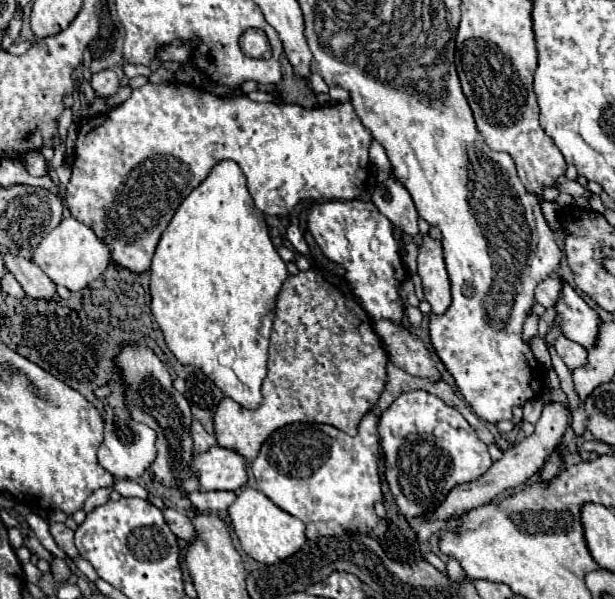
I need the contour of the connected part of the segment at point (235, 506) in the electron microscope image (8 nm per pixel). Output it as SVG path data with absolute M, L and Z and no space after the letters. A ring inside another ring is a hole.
M246 487L238 493L236 501L230 505L228 509L230 515L230 523L232 529L236 531L242 549L256 561L266 563L266 565L274 565L276 561L282 561L286 557L290 557L292 553L296 553L306 537L304 537L304 523L292 515L288 515L286 511L282 511L280 507L276 507L262 491Z

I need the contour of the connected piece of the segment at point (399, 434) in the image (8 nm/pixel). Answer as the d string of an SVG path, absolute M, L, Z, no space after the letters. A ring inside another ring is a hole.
M428 391L402 393L380 415L378 433L384 449L384 475L406 519L422 517L436 507L452 487L474 481L492 465L486 443L480 441L462 413Z

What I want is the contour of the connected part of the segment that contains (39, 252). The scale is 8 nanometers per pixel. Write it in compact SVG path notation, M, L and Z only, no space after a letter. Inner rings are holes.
M74 217L62 219L62 223L44 237L44 241L34 251L34 261L40 265L40 269L58 285L68 287L70 291L80 291L94 279L98 279L108 265L112 263L110 247L106 241L96 237L96 233L80 223Z

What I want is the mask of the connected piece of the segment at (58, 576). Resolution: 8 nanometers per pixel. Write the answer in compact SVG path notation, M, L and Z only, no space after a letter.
M54 557L54 561L50 563L50 567L52 567L52 575L54 575L54 579L58 581L58 583L64 583L64 581L68 581L70 579L70 567L68 567L68 563L64 561L64 559L56 559Z

